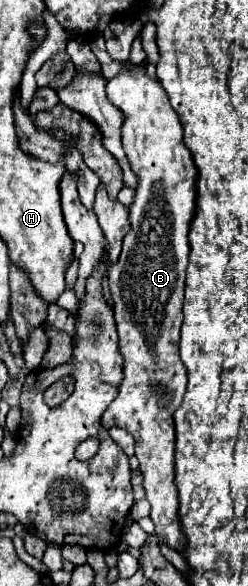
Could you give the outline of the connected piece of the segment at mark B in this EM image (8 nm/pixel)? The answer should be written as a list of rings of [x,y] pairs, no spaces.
[[[132,64],[132,68],[128,70],[122,70],[118,72],[112,80],[108,80],[108,86],[106,86],[106,92],[108,92],[108,98],[110,102],[114,102],[114,106],[118,106],[124,114],[126,114],[126,122],[122,125],[122,144],[124,150],[126,150],[126,156],[130,160],[130,166],[132,170],[138,174],[140,182],[138,182],[138,188],[136,188],[136,198],[134,198],[134,204],[128,208],[130,210],[130,232],[124,236],[124,246],[122,246],[122,254],[118,258],[116,264],[112,264],[108,268],[108,282],[110,282],[110,290],[112,290],[112,304],[114,304],[114,318],[116,318],[116,326],[118,326],[118,336],[120,336],[120,354],[124,356],[124,378],[118,386],[118,396],[116,400],[108,406],[108,410],[104,412],[104,418],[102,418],[102,424],[106,428],[112,428],[112,426],[120,426],[120,428],[126,428],[134,440],[136,440],[136,458],[140,462],[140,472],[144,474],[144,490],[146,490],[146,500],[150,502],[152,506],[152,512],[150,512],[150,518],[156,526],[156,532],[160,534],[160,538],[174,550],[178,550],[178,546],[182,546],[182,534],[178,534],[178,490],[174,490],[174,420],[172,420],[172,414],[174,410],[182,404],[182,398],[184,398],[184,392],[186,392],[186,368],[178,356],[178,342],[180,342],[180,326],[182,326],[182,302],[184,302],[184,282],[186,282],[186,266],[188,266],[188,224],[190,224],[190,218],[194,216],[194,180],[198,178],[198,170],[194,170],[194,160],[190,158],[190,150],[184,146],[182,142],[182,124],[180,124],[180,118],[176,114],[176,110],[170,106],[168,102],[168,94],[166,90],[162,88],[160,82],[152,80],[148,74],[146,74],[146,68],[142,66],[136,66]]]

